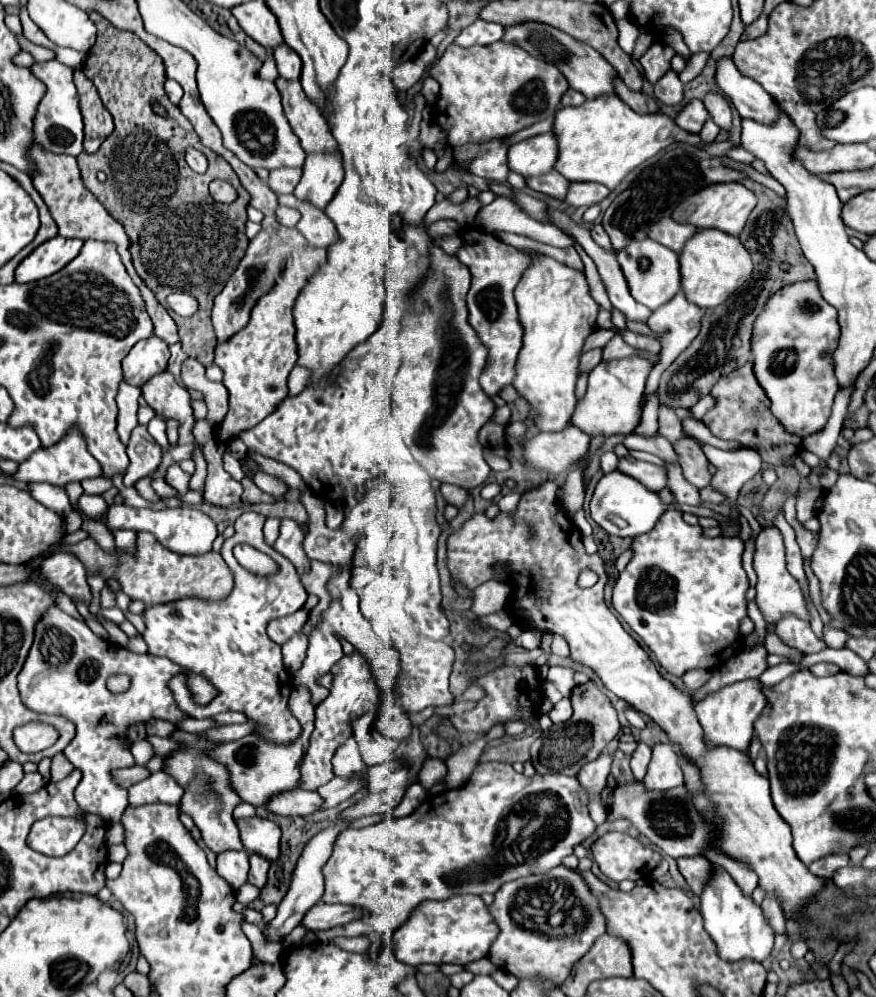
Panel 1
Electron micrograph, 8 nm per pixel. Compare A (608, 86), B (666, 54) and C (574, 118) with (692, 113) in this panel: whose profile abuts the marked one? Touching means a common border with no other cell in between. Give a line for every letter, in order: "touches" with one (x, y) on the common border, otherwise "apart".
A: apart
B: apart
C: touches (684, 129)

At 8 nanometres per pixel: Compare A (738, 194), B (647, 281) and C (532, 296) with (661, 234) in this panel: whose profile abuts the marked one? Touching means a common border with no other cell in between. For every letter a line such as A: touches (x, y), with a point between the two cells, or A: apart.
A: touches (683, 223)
B: touches (662, 245)
C: apart

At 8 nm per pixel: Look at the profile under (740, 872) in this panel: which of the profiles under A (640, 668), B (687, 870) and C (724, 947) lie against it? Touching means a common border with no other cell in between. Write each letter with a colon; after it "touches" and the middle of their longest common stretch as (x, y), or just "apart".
A: touches (736, 861)
B: touches (708, 859)
C: touches (732, 879)

